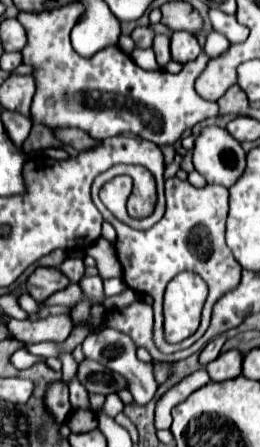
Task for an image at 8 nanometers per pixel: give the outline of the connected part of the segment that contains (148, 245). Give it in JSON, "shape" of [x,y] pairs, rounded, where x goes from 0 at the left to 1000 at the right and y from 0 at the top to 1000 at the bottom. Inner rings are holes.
{"shape":[[[446,367],[415,376],[408,385],[377,389],[362,412],[354,412],[354,447],[369,465],[392,474],[400,492],[423,497],[446,510],[446,568],[469,591],[469,626],[492,644],[508,644],[531,658],[577,658],[592,667],[592,765],[615,787],[662,792],[700,779],[723,779],[746,770],[800,734],[808,725],[808,702],[823,676],[838,676],[846,662],[885,653],[923,635],[923,613],[931,595],[908,586],[892,573],[885,555],[862,541],[862,501],[877,483],[877,425],[862,416],[831,412],[792,412],[785,421],[754,421],[731,407],[685,403],[685,398],[646,398],[638,403],[638,479],[615,497],[600,497],[577,515],[508,515],[500,506],[469,501],[462,492],[438,488],[438,479],[385,452],[377,443],[377,412],[400,412],[431,403],[454,389],[492,389],[500,394],[500,371],[492,367]],[[708,604],[746,604],[792,635],[800,635],[800,667],[777,694],[777,720],[769,734],[715,761],[654,770],[631,761],[631,711],[623,711],[623,667],[638,635],[692,609]]]}

